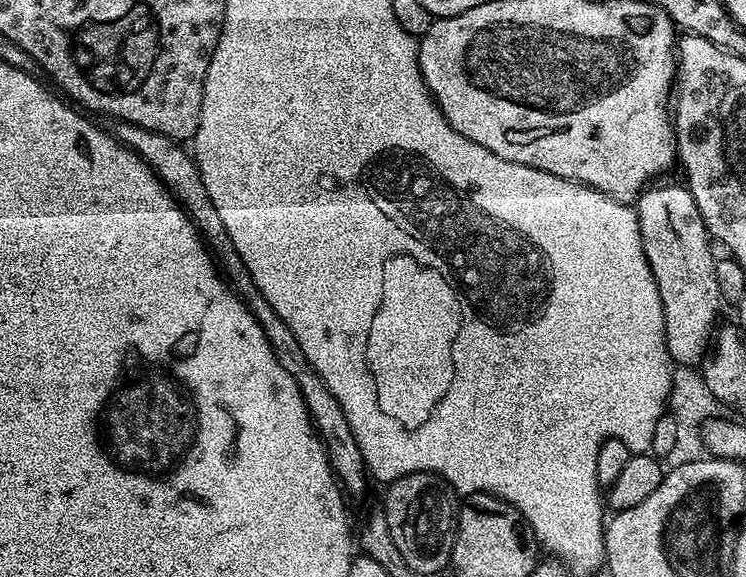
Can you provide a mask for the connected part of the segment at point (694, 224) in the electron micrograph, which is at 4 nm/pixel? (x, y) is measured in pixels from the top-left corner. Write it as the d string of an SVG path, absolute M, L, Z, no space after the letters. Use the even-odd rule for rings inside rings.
M656 182L645 188L641 192L639 200L634 204L638 226L642 234L642 250L646 250L646 262L650 262L650 270L654 274L654 282L658 286L658 294L662 298L666 346L677 365L696 366L709 355L714 343L714 333L718 328L716 311L722 307L718 277L714 275L714 266L718 256L717 253L712 253L713 241L709 237L708 227L704 224L702 214L690 194L690 190L683 183L660 183L664 182Z

